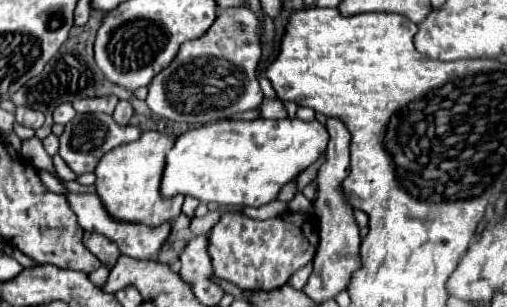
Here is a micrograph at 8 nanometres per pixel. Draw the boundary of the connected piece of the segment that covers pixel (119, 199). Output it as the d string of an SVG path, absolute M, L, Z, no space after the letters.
M142 133L140 139L120 145L106 153L96 169L96 193L102 199L102 205L106 207L108 215L116 221L122 223L140 223L148 227L158 227L162 223L174 221L180 215L182 207L182 195L176 195L174 199L162 199L160 195L160 179L164 171L164 157L168 147L174 143L172 135L162 135L162 133Z

